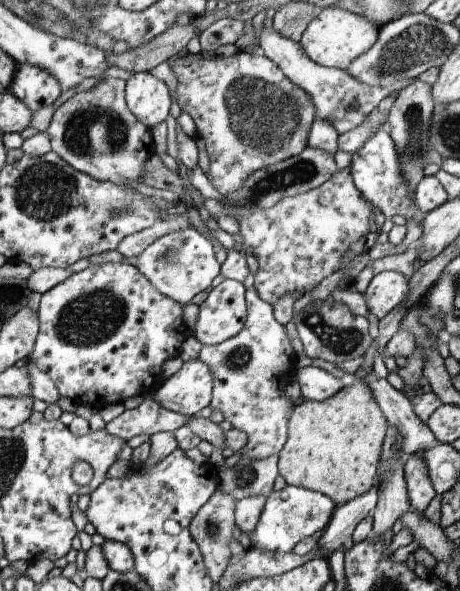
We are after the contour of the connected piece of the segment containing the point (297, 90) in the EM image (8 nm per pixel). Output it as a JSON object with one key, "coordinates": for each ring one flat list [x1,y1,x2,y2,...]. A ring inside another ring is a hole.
{"coordinates":[[183,50,179,55,164,60,178,80,176,100,181,110,192,117,197,128,196,137,202,138,206,145,210,166,205,175,222,196,228,198,229,194,242,188,246,179,258,170,300,154,306,148,316,108,310,94,287,78,283,69,271,58,261,52,248,54,238,50,228,58,201,56,190,60,190,64,185,66,182,60,184,53,188,56,186,50]]}

